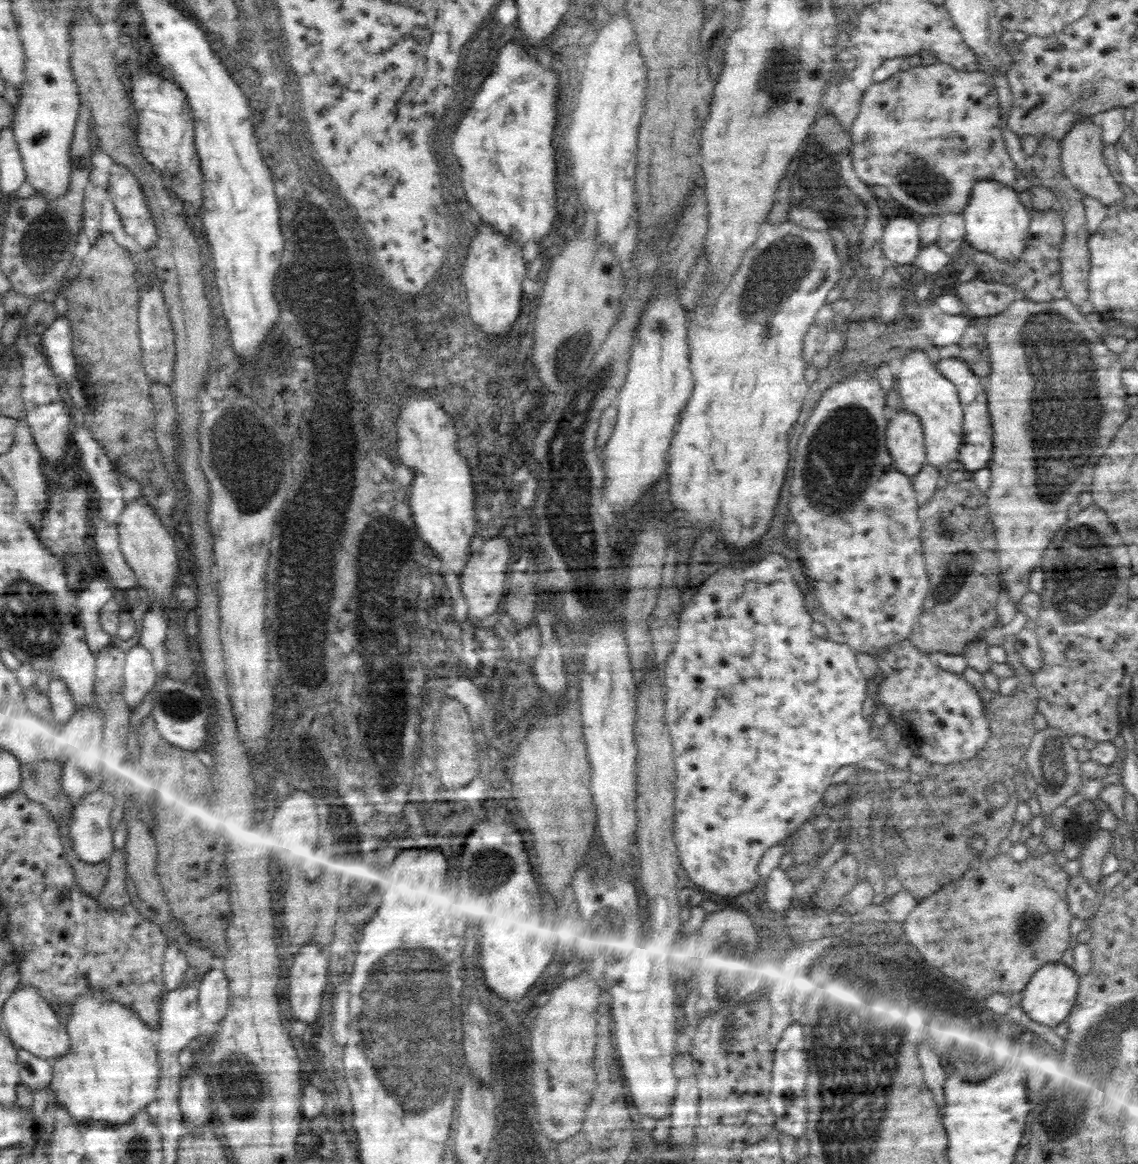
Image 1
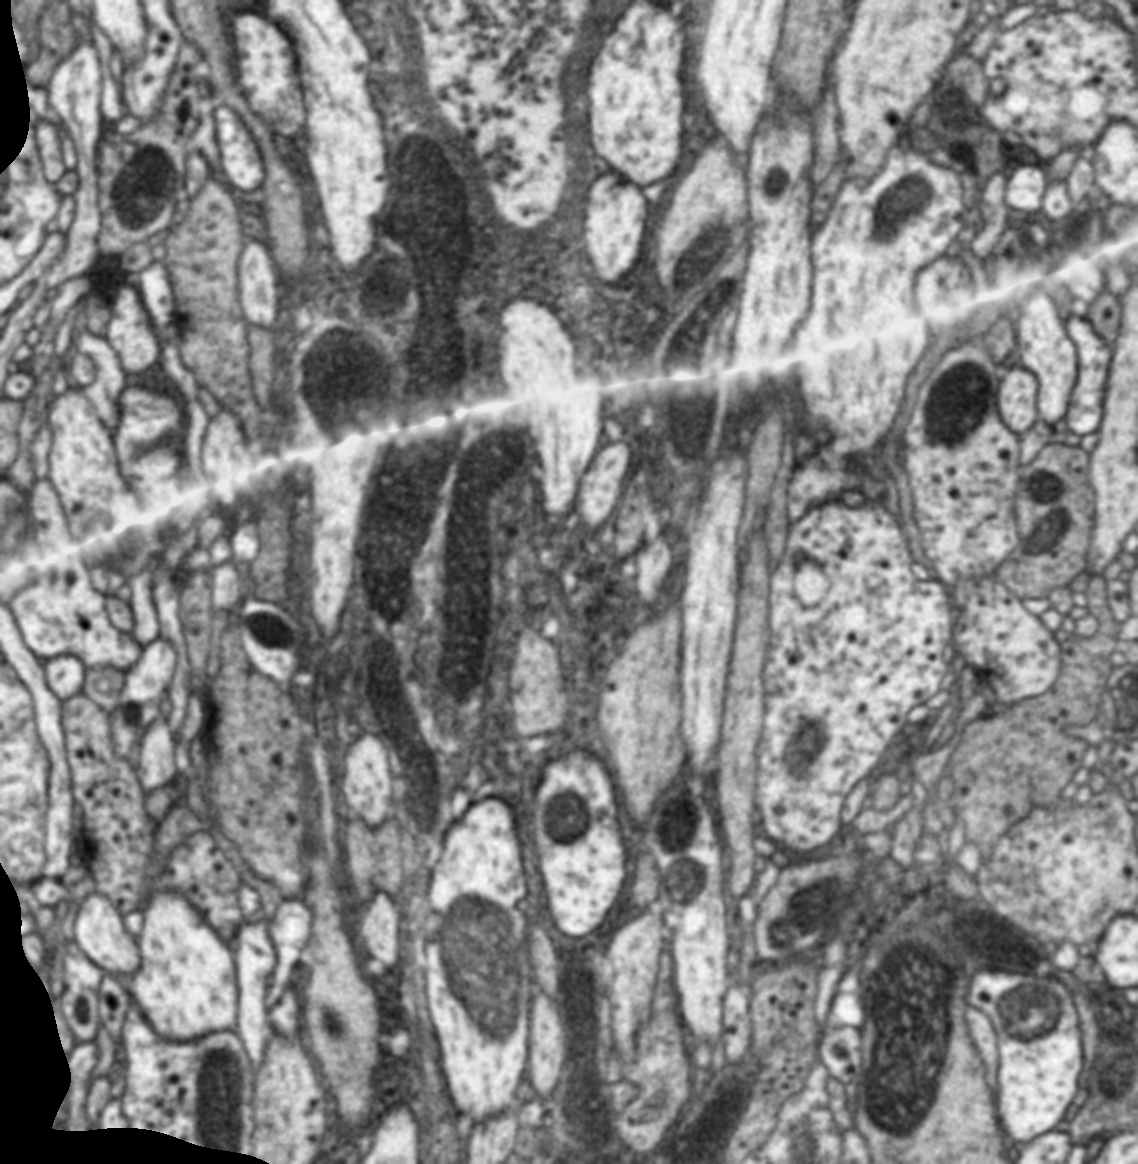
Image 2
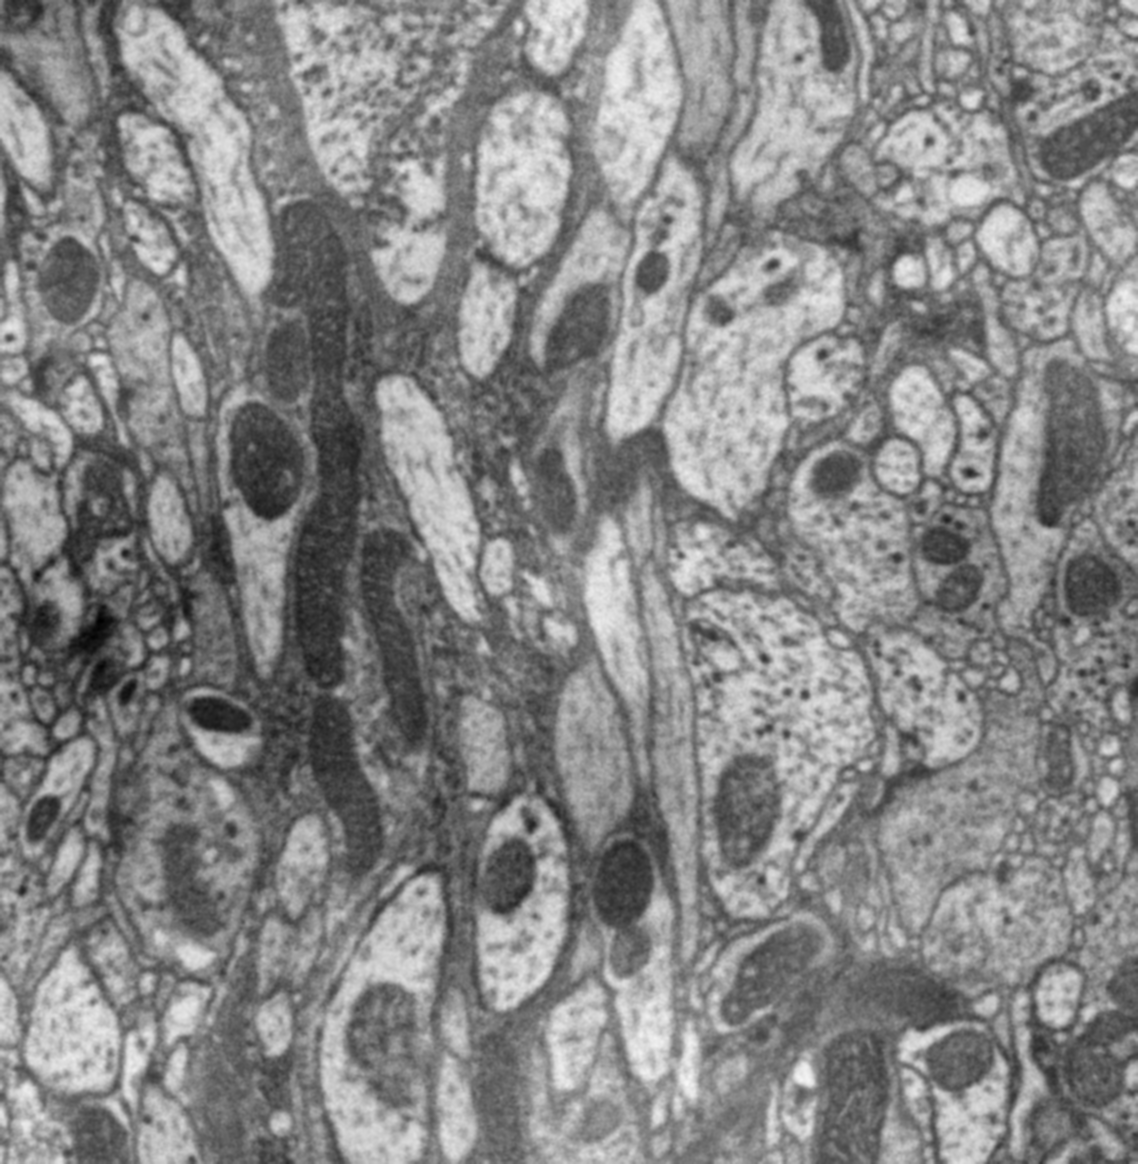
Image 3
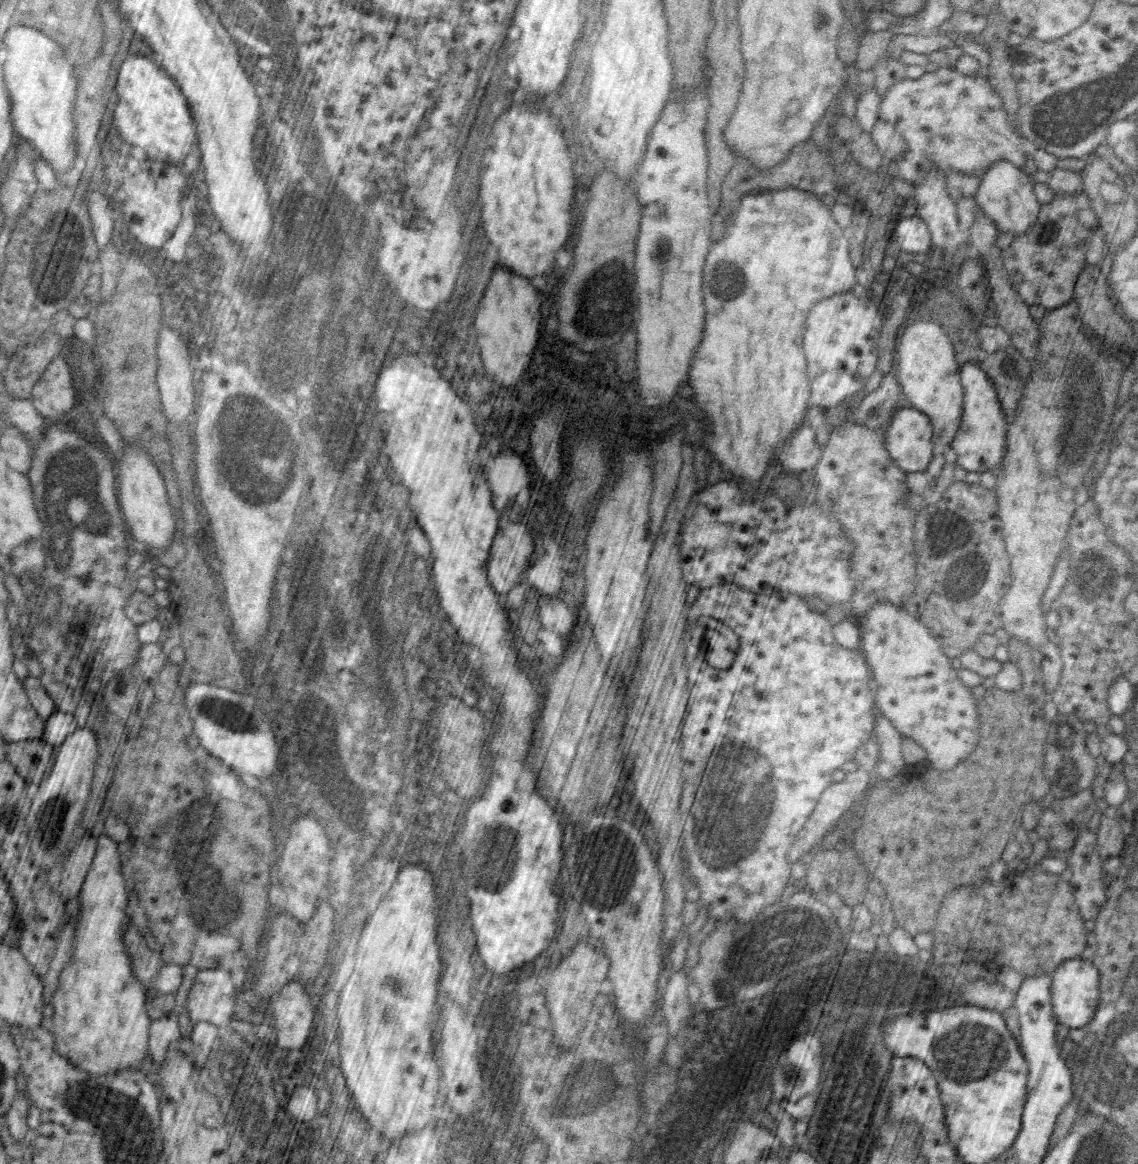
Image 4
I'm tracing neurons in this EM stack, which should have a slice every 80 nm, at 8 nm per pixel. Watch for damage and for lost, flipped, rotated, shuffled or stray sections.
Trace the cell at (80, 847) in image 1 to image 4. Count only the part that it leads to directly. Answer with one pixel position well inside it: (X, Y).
(81, 860)

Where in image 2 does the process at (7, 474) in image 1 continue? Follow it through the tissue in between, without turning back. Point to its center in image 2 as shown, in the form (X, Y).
(105, 391)

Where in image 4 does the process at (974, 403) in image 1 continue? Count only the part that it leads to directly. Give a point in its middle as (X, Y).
(980, 443)

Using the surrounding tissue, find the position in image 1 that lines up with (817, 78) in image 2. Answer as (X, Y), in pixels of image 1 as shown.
(687, 144)

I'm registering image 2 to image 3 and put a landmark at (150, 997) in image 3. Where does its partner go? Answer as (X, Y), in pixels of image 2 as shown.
(256, 919)

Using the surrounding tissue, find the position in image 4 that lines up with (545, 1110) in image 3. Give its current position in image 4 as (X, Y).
(543, 1075)

